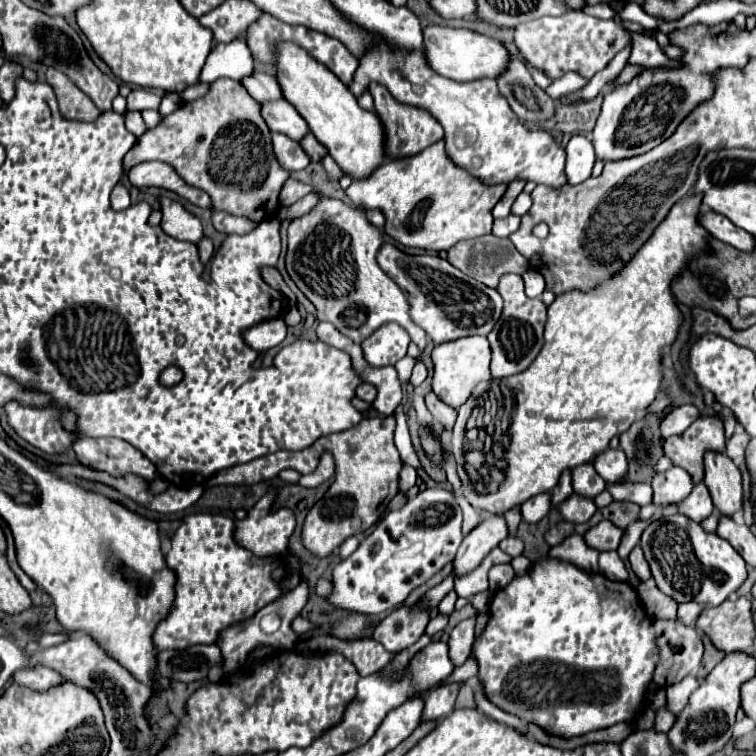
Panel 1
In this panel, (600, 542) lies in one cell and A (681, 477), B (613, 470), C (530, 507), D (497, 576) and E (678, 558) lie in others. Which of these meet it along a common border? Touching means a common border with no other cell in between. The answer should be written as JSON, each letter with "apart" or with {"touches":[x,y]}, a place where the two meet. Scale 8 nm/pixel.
{"A":"apart","B":"apart","C":"apart","D":"apart","E":"apart"}

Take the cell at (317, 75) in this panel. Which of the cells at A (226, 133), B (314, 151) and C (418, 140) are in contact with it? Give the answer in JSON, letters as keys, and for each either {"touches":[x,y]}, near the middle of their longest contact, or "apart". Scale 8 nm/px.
{"A":"apart","B":{"touches":[319,141]},"C":{"touches":[384,132]}}

